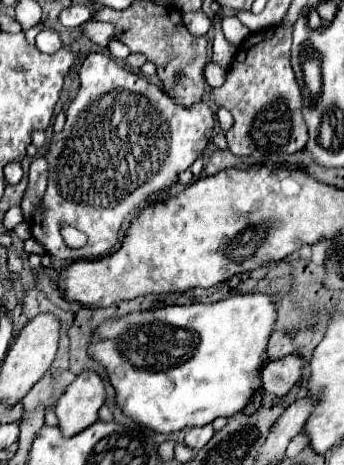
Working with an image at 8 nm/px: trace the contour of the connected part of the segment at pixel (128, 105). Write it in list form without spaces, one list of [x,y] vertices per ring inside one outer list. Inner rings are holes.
[[[89,53],[79,77],[81,87],[67,109],[63,133],[53,137],[49,145],[45,211],[35,213],[29,221],[33,237],[49,255],[71,261],[109,253],[119,241],[123,221],[149,199],[167,195],[179,173],[205,153],[215,123],[207,103],[183,109],[161,87],[119,67],[103,53]],[[61,221],[87,233],[87,245],[77,251],[69,249],[59,235]]]

